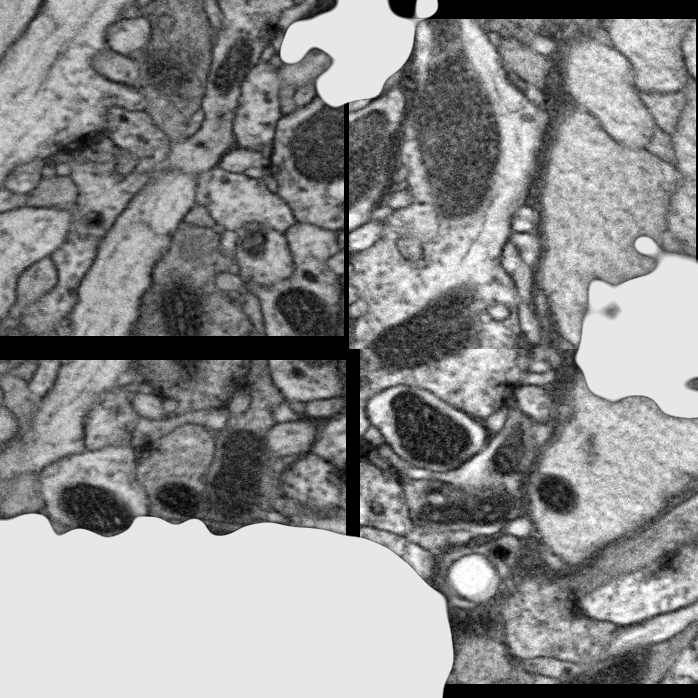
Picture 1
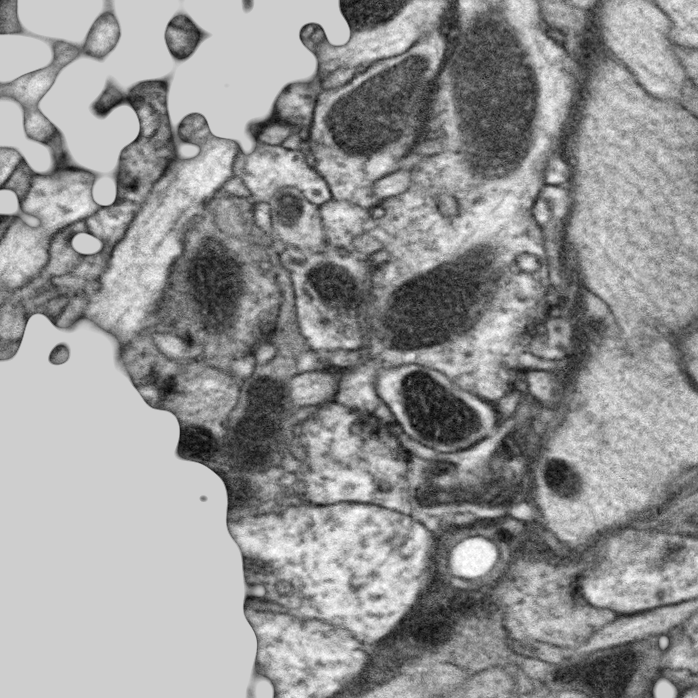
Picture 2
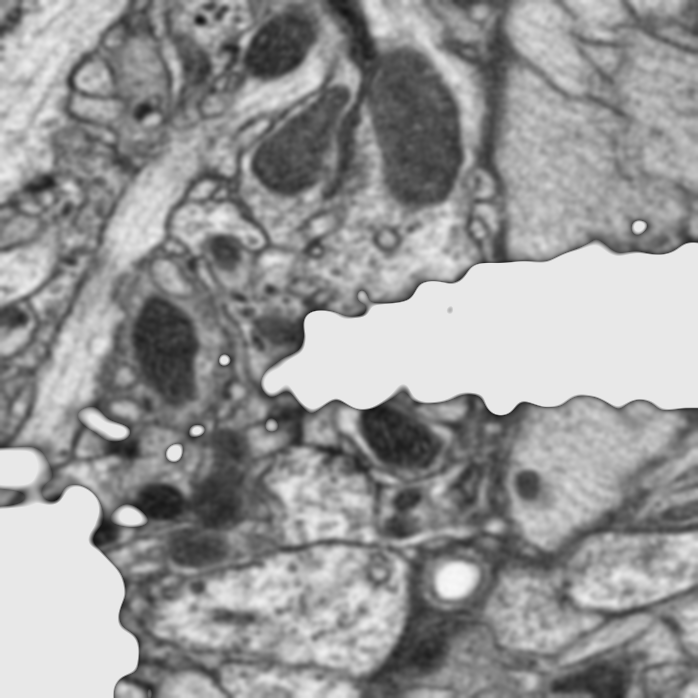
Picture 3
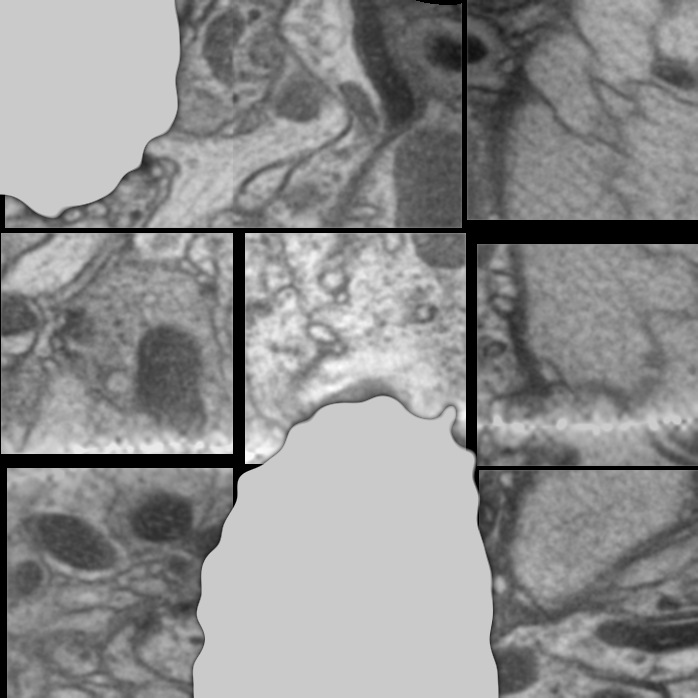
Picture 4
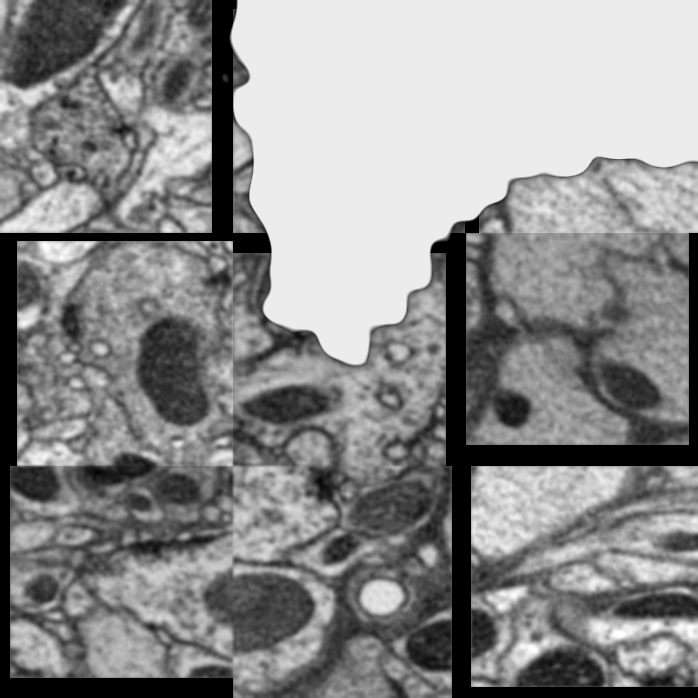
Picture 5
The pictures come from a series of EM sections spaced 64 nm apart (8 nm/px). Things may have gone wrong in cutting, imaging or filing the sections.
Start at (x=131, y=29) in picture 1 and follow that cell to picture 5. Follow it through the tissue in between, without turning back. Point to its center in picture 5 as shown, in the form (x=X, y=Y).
(x=126, y=90)

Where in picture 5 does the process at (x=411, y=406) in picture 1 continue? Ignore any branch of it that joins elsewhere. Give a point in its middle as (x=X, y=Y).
(x=312, y=451)

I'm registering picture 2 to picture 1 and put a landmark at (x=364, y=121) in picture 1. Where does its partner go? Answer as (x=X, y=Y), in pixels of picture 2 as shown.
(x=403, y=67)

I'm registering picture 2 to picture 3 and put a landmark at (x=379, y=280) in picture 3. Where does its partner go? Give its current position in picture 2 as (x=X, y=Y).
(x=436, y=249)

